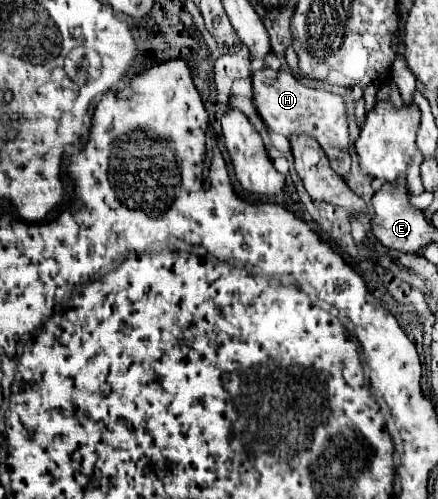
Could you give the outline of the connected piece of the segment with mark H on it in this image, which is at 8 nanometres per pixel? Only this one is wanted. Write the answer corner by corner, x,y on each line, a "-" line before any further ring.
270,68
259,69
252,73
252,83
253,101
265,125
287,139
291,135
303,135
303,133
313,137
329,157
331,169
339,177
347,179
351,169
351,157
349,157
349,129
347,129
345,99
329,89
305,87
299,79
293,77
291,71
281,71
281,69
279,71

